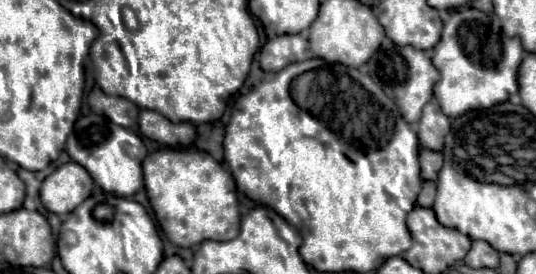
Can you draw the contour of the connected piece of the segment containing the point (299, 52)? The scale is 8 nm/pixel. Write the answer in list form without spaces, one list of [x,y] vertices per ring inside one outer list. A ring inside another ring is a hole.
[[[301,34],[275,36],[261,48],[259,54],[259,62],[265,72],[279,72],[287,64],[301,62],[305,58],[307,58],[307,38],[303,38]]]

